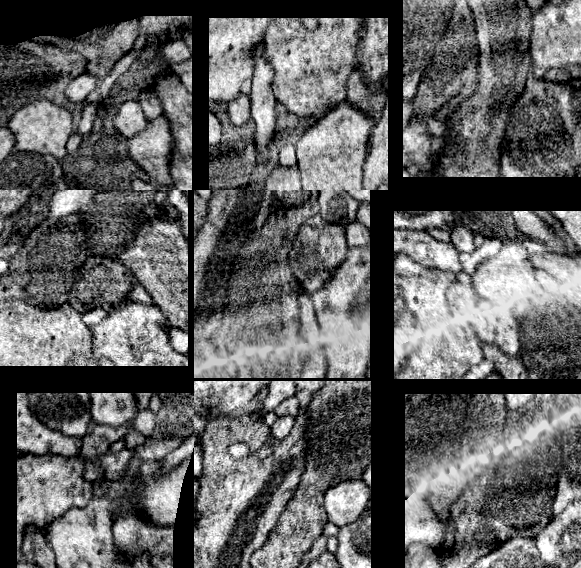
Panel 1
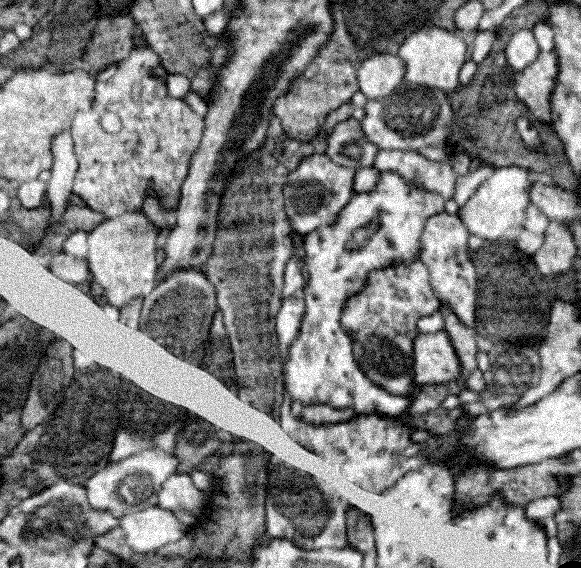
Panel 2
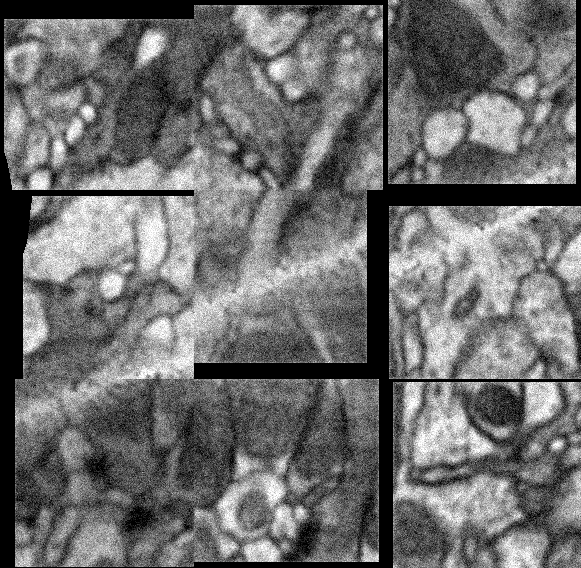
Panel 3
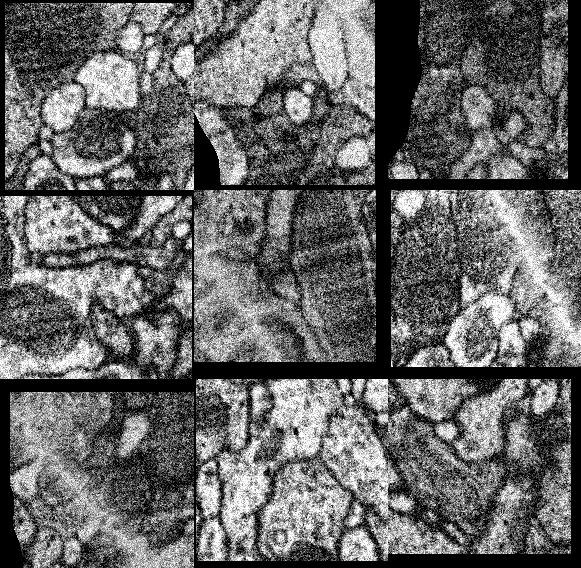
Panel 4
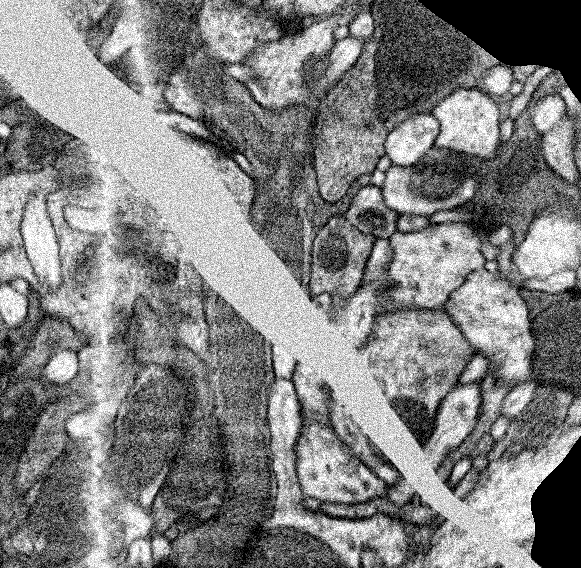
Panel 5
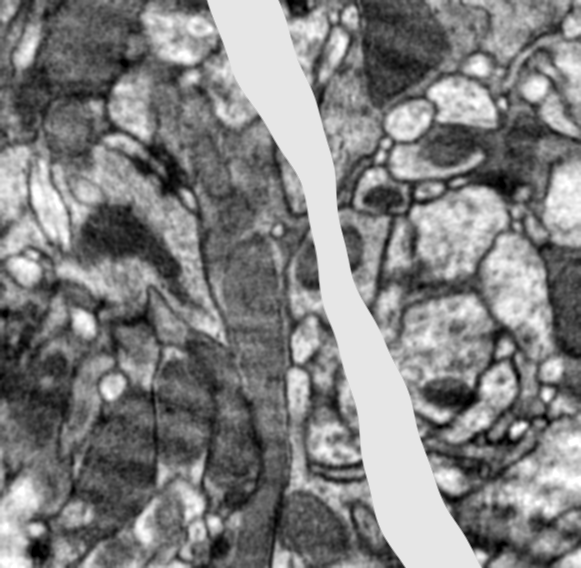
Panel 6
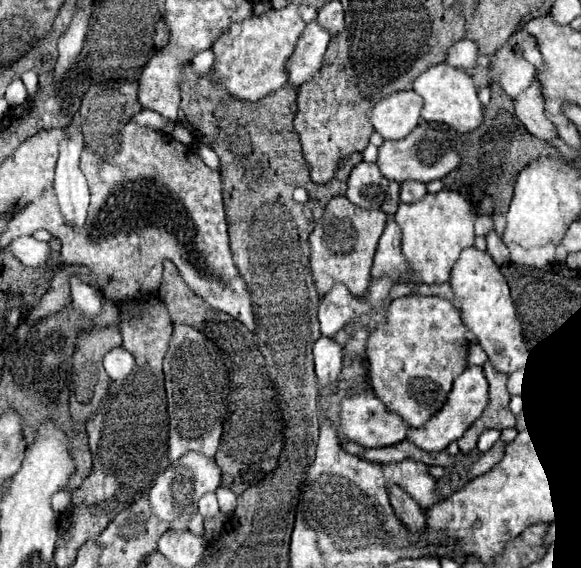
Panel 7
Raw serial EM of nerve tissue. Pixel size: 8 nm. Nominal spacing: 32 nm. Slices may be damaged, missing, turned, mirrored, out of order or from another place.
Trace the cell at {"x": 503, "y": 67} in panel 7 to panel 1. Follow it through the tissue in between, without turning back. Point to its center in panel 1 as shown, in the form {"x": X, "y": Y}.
{"x": 131, "y": 118}

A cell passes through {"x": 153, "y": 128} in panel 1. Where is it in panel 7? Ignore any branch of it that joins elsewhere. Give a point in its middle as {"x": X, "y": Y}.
{"x": 529, "y": 107}

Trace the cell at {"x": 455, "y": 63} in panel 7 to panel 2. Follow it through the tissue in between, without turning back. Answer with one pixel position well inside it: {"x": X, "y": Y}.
{"x": 466, "y": 18}

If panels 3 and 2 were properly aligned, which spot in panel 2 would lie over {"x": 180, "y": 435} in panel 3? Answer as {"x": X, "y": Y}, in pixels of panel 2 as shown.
{"x": 47, "y": 412}

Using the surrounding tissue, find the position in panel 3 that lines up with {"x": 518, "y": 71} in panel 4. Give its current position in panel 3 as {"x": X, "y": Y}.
{"x": 126, "y": 417}

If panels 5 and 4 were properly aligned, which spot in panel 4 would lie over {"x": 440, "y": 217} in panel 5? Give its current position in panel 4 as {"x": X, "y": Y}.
{"x": 111, "y": 175}

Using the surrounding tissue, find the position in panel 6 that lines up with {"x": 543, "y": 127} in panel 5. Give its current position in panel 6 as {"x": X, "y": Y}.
{"x": 536, "y": 100}

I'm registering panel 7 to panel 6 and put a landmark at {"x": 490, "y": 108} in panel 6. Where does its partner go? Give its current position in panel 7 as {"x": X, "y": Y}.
{"x": 472, "y": 102}

